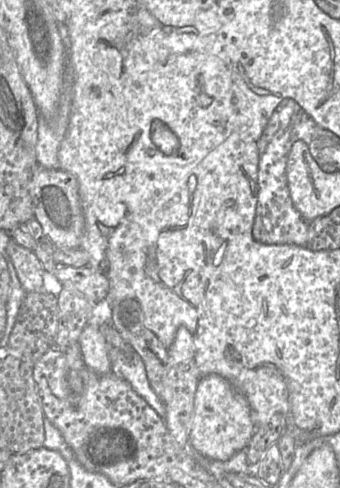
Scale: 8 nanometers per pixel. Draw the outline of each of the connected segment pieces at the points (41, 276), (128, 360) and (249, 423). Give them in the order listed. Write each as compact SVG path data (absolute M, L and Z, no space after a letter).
M11 239L7 252L12 259L18 278L26 293L41 290L48 281L48 274L34 250L29 250Z
M109 347L108 355L112 372L125 379L157 414L164 419L166 410L148 381L144 363L136 351L125 353L119 348Z
M202 376L198 382L194 411L189 425L189 444L201 455L225 461L240 450L246 450L254 432L254 423L247 399L224 377Z

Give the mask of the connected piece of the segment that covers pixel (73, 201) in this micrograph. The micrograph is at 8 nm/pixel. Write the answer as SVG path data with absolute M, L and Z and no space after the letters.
M38 167L29 183L34 217L43 232L59 248L80 248L85 228L85 218L76 177L62 169Z

